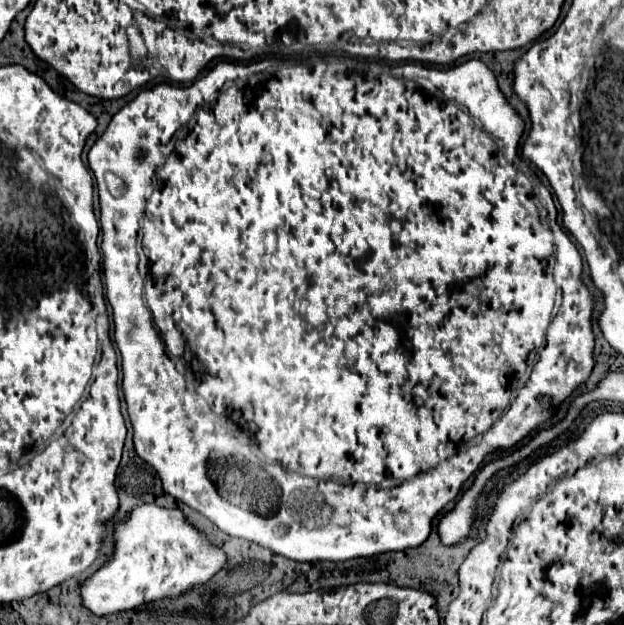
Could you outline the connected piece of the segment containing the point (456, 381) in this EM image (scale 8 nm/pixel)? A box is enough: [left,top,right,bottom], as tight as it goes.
[87,56,595,562]

